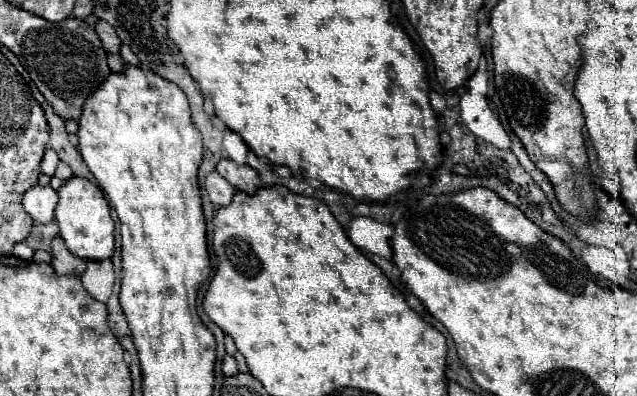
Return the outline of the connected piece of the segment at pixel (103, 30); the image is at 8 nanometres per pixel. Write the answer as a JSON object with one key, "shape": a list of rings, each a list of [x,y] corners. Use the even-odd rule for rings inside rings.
{"shape":[[[98,19],[96,21],[96,33],[98,33],[98,37],[102,39],[102,45],[104,45],[104,49],[108,51],[108,53],[118,53],[118,47],[120,47],[120,39],[116,37],[116,31],[110,27],[110,23],[106,23],[104,19]]]}

